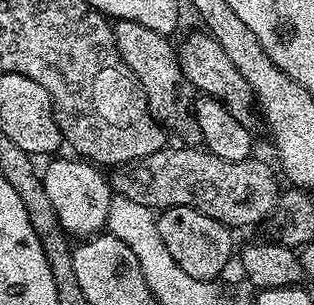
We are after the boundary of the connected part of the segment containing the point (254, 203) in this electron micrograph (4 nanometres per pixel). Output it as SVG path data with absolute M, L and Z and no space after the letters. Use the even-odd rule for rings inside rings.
M166 146L147 158L116 169L109 180L113 190L157 212L190 205L192 209L200 210L230 228L262 223L272 216L283 188L277 185L278 173L273 173L263 161L257 160L258 157L230 162L211 155L203 148L176 147Z

